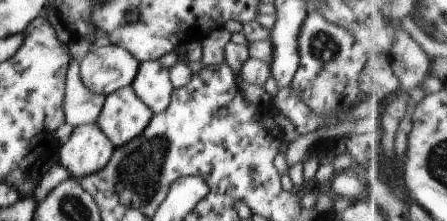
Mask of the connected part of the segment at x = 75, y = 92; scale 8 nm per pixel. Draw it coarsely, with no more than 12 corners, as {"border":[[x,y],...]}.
{"border":[[70,55],[65,122],[96,123],[105,95],[84,86],[81,58]]}

